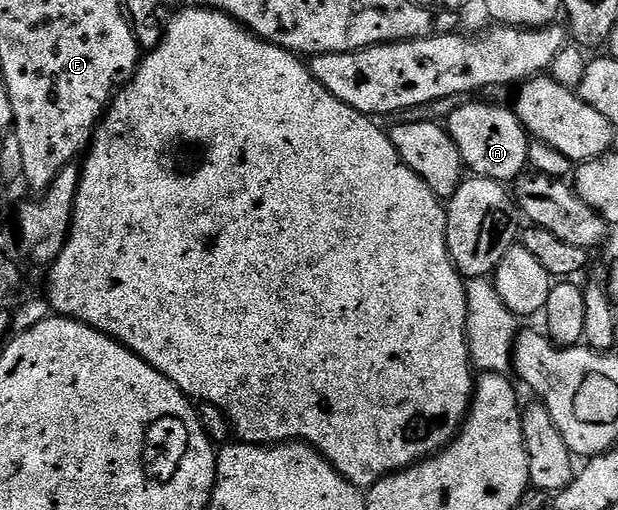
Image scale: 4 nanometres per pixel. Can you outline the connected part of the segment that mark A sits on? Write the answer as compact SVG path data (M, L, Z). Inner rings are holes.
M468 100L465 106L460 106L456 111L453 112L452 115L449 116L448 122L446 121L446 129L448 131L448 135L454 140L454 144L458 144L458 150L460 155L462 156L462 160L464 161L465 167L475 177L477 178L489 178L490 180L494 180L495 182L502 182L505 184L515 183L516 179L521 177L529 169L528 165L528 148L530 145L530 135L527 130L525 130L524 125L520 123L518 120L518 116L516 115L515 109L509 108L508 110L504 106L491 106L488 102L472 102L476 100Z

